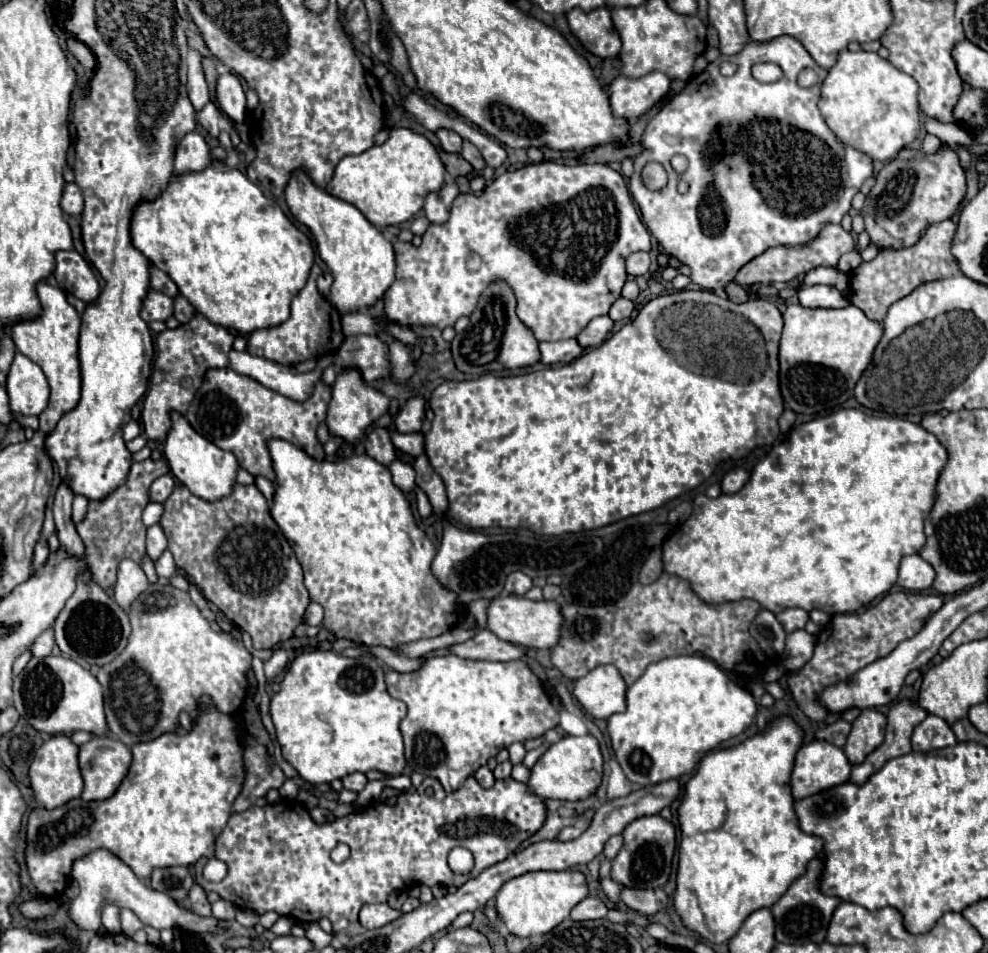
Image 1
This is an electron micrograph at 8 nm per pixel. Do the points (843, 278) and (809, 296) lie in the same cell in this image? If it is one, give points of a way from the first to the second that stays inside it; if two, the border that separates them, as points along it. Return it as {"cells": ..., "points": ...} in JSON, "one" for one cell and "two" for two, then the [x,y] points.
{"cells":"two","points":[[801,287],[808,287],[811,285],[818,284],[830,285],[831,287],[836,287],[839,291],[842,291],[842,294],[847,295]]}

